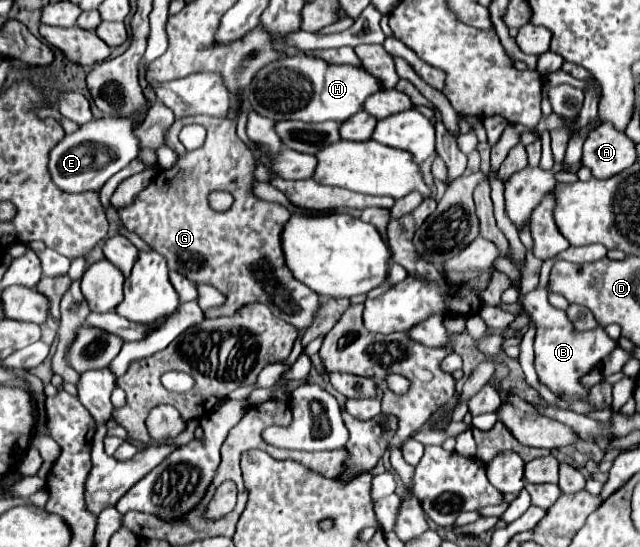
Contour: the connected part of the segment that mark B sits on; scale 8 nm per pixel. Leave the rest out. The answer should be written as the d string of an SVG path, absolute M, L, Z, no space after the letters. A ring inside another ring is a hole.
M548 287L542 288L541 291L529 291L525 295L521 295L521 299L517 303L501 303L499 306L504 311L521 315L527 313L533 323L535 323L535 371L539 377L539 383L545 385L553 395L561 397L563 401L567 401L569 411L579 413L579 415L589 415L593 411L597 411L591 403L587 403L589 397L589 387L585 387L581 383L581 379L591 373L615 347L617 343L605 333L603 327L591 329L587 333L577 333L577 329L573 329L573 323L569 321L565 311L555 309L548 301Z

